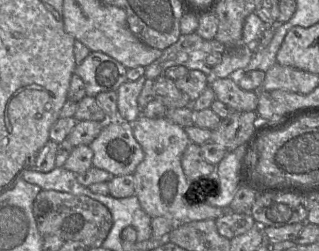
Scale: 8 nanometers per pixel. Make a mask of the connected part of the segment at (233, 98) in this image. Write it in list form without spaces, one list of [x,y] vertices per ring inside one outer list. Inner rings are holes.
[[[209,77],[209,87],[214,91],[216,100],[226,104],[232,110],[252,112],[257,109],[257,93],[243,90],[233,79]]]

